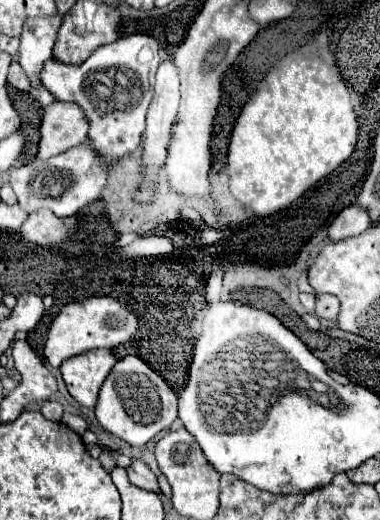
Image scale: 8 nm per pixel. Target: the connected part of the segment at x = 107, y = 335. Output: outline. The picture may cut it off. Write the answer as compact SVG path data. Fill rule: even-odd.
M91 297L79 303L69 303L53 319L43 347L43 355L53 367L59 367L61 361L73 355L99 347L113 349L117 345L123 345L139 331L139 327L141 327L141 319L113 297Z

